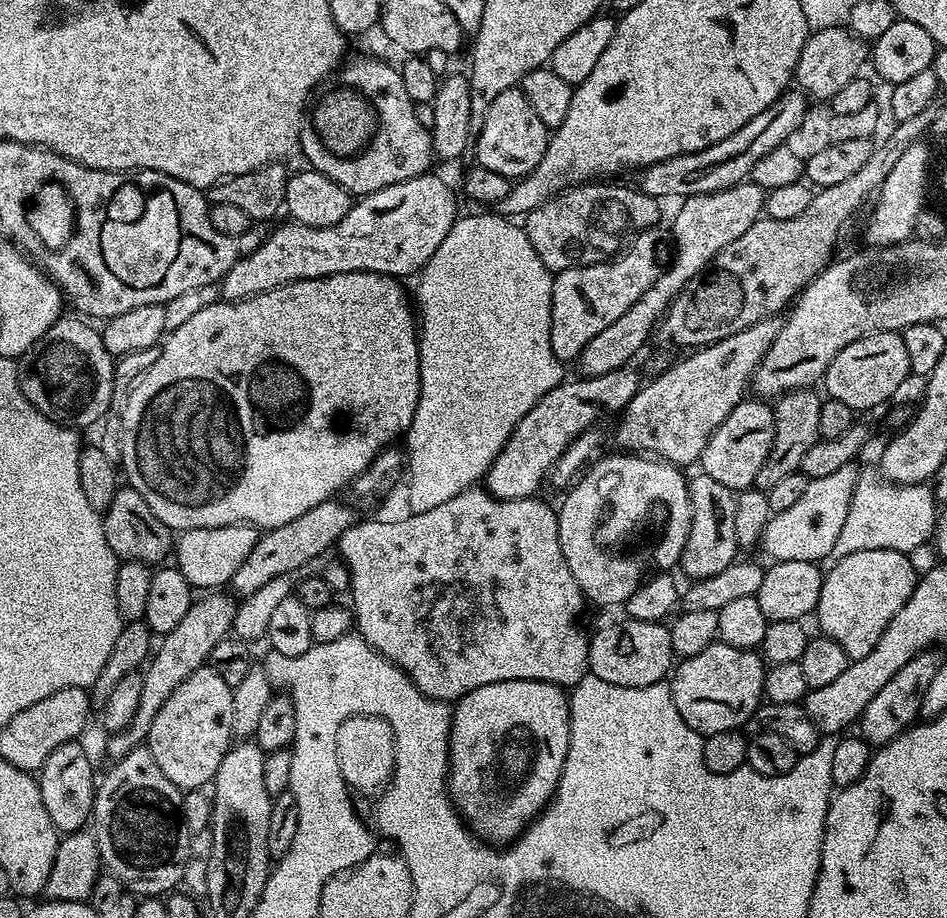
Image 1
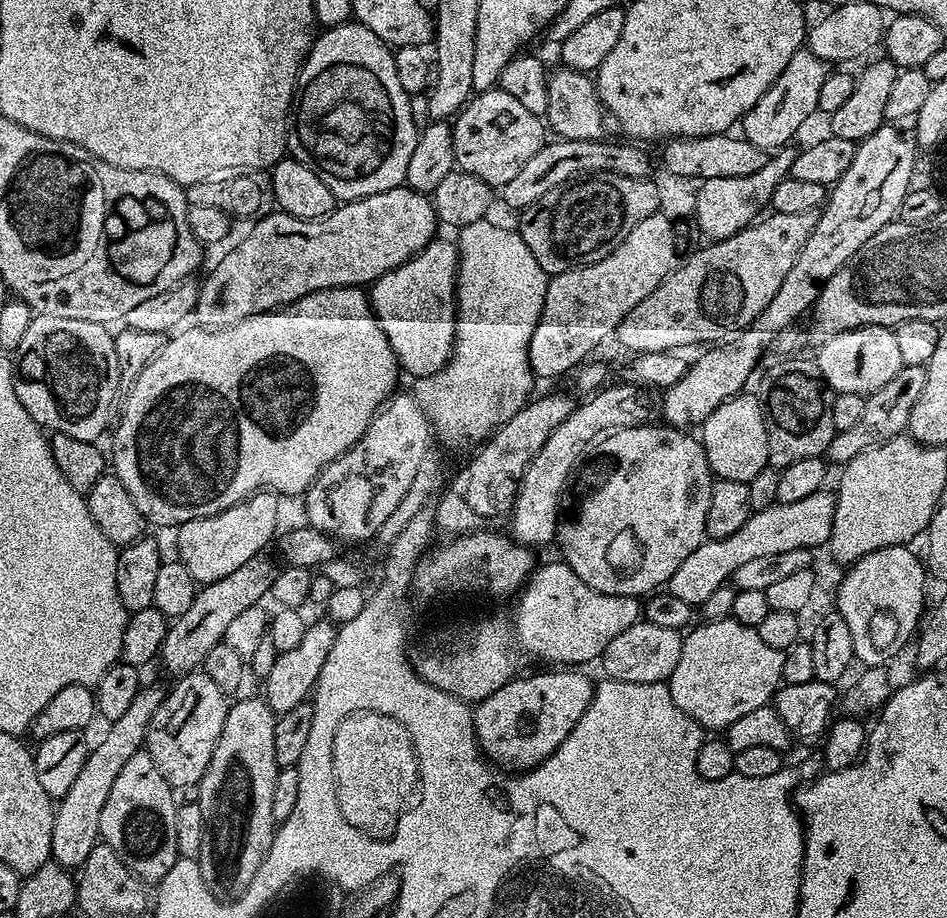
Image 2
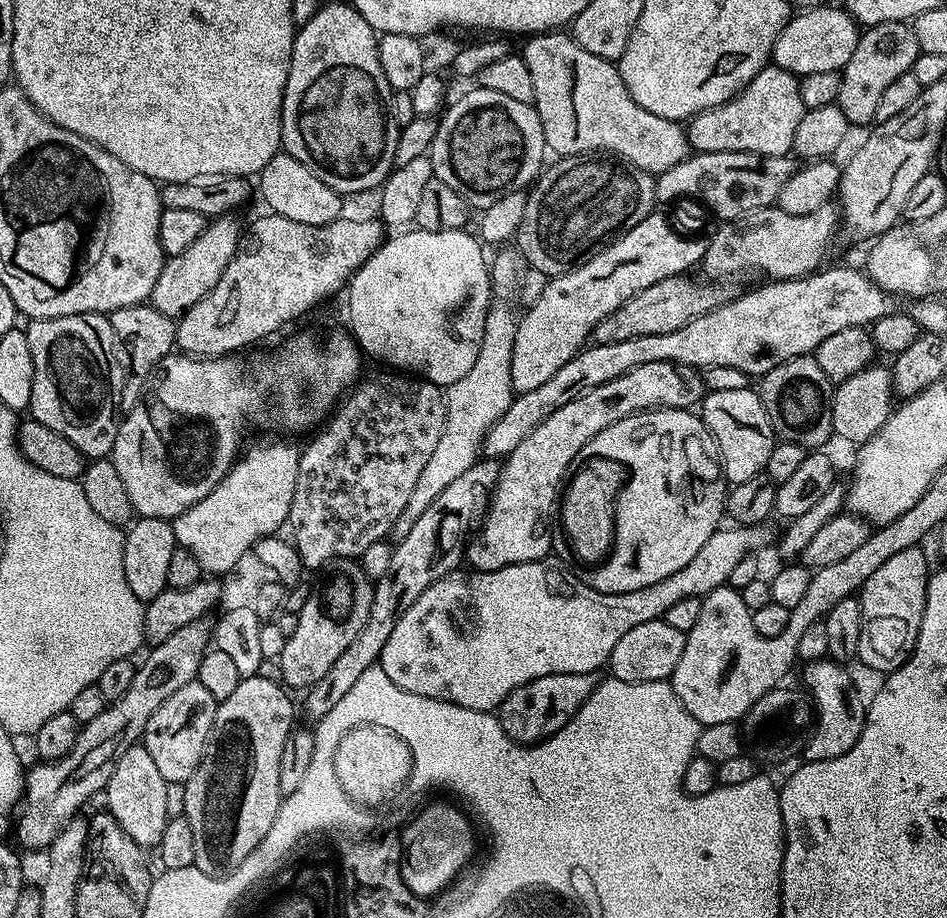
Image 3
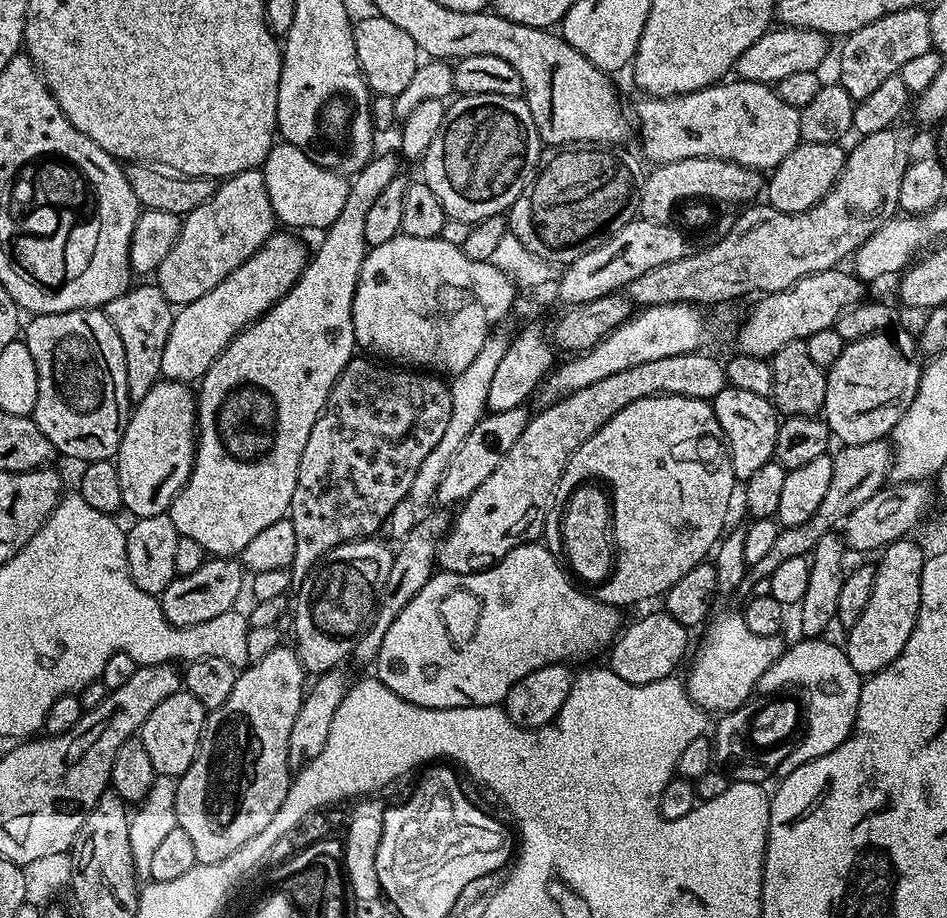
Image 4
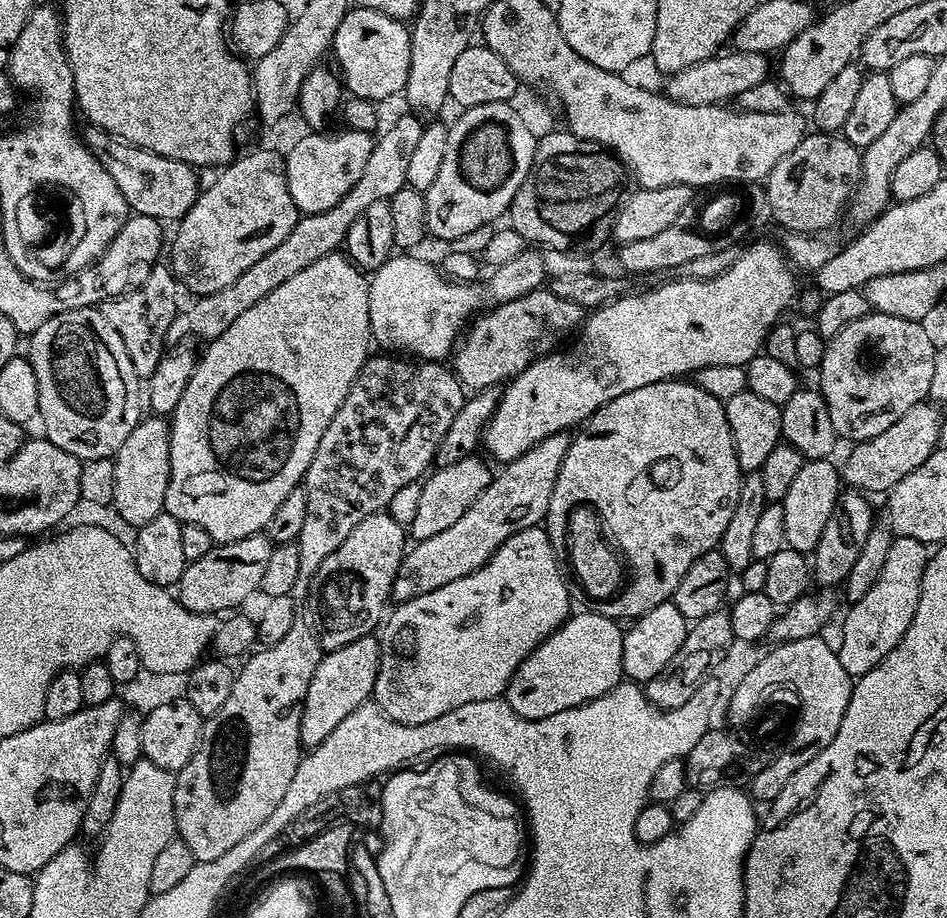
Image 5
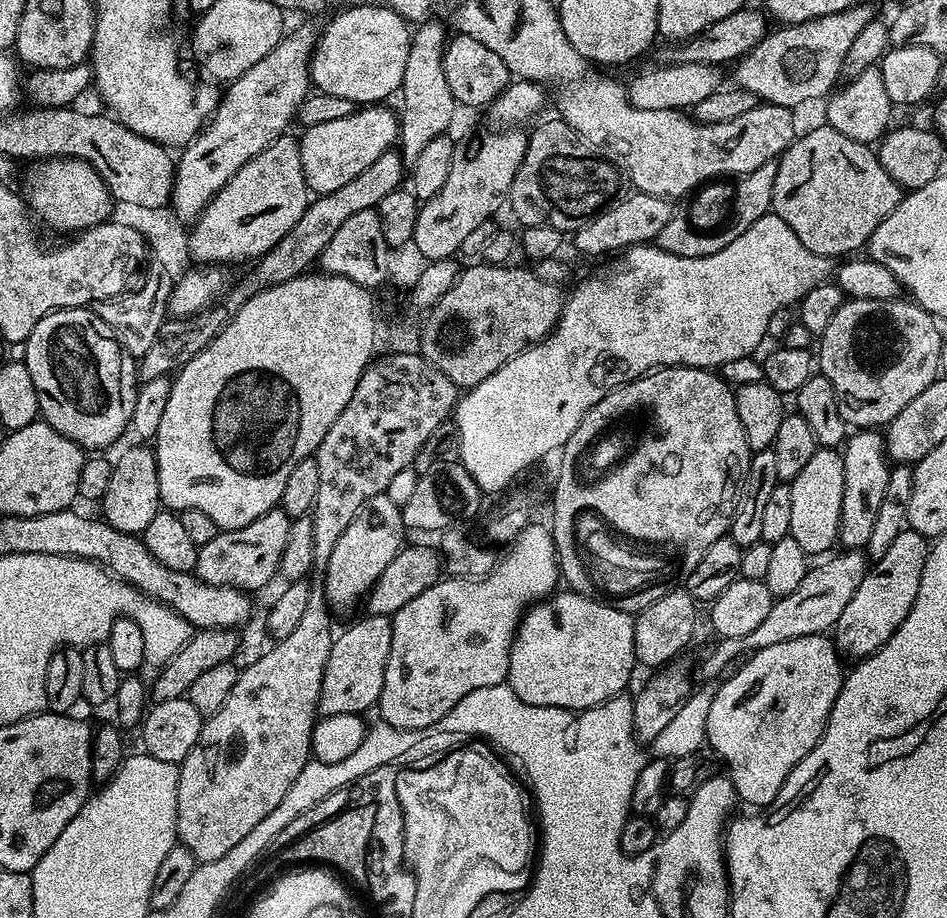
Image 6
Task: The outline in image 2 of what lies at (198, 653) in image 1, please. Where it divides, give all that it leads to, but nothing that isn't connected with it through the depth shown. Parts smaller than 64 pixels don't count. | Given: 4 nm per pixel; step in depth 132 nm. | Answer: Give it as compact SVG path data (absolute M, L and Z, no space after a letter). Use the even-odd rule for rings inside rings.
M141 687L126 714L111 721L107 725L108 733L97 744L95 741L86 766L82 766L78 778L74 778L74 786L70 786L68 793L59 797L55 805L56 817L52 831L52 860L55 863L69 870L79 869L80 864L86 862L86 854L94 850L100 840L102 806L106 806L106 798L110 798L110 786L114 786L114 778L118 778L122 766L126 766L126 762L130 762L130 758L134 758L134 754L145 747L150 718L154 718L158 706L162 706L165 695L165 689Z

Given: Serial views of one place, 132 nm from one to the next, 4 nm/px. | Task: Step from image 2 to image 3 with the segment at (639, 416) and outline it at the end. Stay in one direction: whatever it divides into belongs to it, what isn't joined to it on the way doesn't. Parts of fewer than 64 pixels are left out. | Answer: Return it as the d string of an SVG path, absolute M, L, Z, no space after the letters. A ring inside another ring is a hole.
M650 362L646 366L638 366L613 381L594 386L554 410L526 438L522 438L522 442L518 442L515 450L508 453L503 461L499 480L490 496L490 509L482 532L482 546L474 549L470 558L472 566L480 572L493 572L510 564L545 559L552 546L552 520L555 521L562 485L569 475L574 454L578 454L578 450L582 450L582 446L586 446L586 442L590 442L594 434L606 430L606 426L614 426L614 422L622 418L657 408L688 408L691 405L692 388L684 381L683 374L685 375L677 365L666 362Z

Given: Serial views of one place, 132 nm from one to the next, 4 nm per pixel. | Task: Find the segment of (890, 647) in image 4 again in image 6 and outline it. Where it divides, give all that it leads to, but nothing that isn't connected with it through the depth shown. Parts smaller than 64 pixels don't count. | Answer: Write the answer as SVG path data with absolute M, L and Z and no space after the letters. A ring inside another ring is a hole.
M905 530L902 534L898 534L898 538L894 538L890 550L886 550L886 554L882 554L882 558L869 567L865 577L862 578L861 585L855 590L854 596L846 604L834 627L834 643L841 657L848 659L849 656L852 662L859 662L866 656L873 656L891 638L894 630L902 626L906 614L910 614L918 598L918 582L922 582L922 566L926 566L929 547L929 537Z

